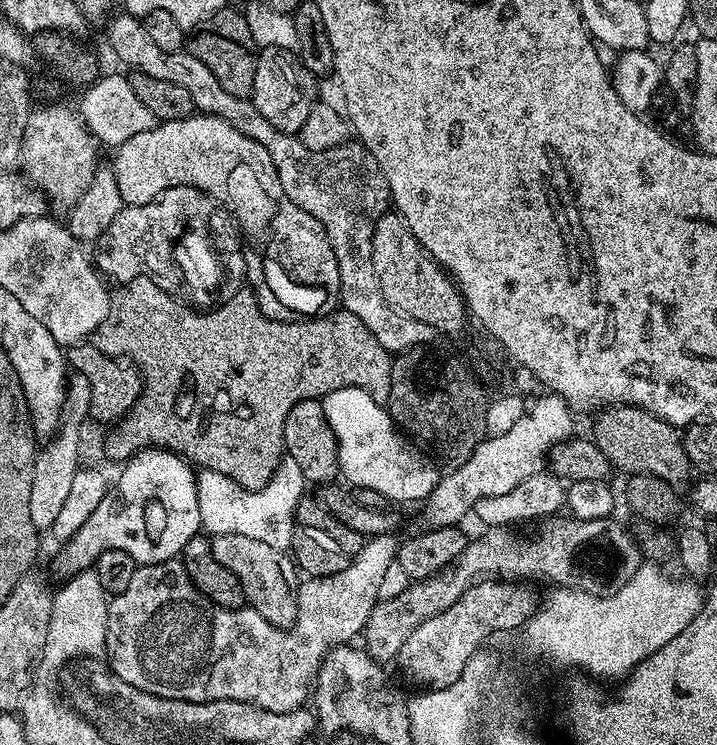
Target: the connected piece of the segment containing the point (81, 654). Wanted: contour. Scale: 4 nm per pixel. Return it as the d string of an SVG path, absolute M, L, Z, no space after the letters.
M80 574L69 582L68 588L55 589L52 598L52 621L46 630L46 646L40 658L39 667L56 672L60 667L71 665L81 658L100 658L106 652L106 630L108 629L108 601L110 596L104 592L95 574Z

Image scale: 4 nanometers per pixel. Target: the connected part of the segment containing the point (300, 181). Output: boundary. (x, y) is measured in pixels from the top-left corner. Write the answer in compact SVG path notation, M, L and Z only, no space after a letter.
M113 15L107 21L108 44L122 63L129 64L129 69L150 74L150 78L166 78L166 82L178 82L186 86L197 113L220 116L239 132L246 134L246 138L254 138L254 142L266 146L288 199L296 203L299 211L319 220L324 233L330 238L334 258L338 258L340 304L346 311L362 318L366 330L370 330L370 334L374 334L374 338L378 338L378 342L382 342L390 354L431 345L435 341L432 339L438 336L436 329L390 307L382 294L380 283L376 281L376 271L372 265L372 238L376 233L377 220L390 208L390 197L386 178L370 150L366 150L359 142L345 142L329 152L306 150L306 146L302 146L296 136L287 136L274 130L274 126L270 126L270 122L258 114L251 99L222 90L218 78L214 78L210 69L187 50L158 50L158 46L150 42L143 23L137 17L119 15Z

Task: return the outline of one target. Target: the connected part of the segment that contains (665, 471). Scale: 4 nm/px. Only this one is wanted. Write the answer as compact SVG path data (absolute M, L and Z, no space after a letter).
M630 404L601 407L595 416L590 438L619 471L621 468L624 474L657 476L677 490L689 487L688 475L693 475L694 469L684 449L681 429L677 425L659 420L643 408L633 408Z

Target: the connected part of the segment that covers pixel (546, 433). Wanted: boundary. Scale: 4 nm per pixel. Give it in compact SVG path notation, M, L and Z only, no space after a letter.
M544 394L536 405L529 407L518 422L506 434L501 437L486 438L474 450L474 454L462 466L445 471L441 475L437 485L434 486L433 492L423 501L424 507L424 524L425 529L429 528L450 528L461 523L460 519L464 515L471 513L478 501L482 498L494 498L494 494L507 494L518 486L518 482L526 482L534 474L545 471L549 455L553 448L564 443L573 435L572 416L573 409L560 396L555 394Z

